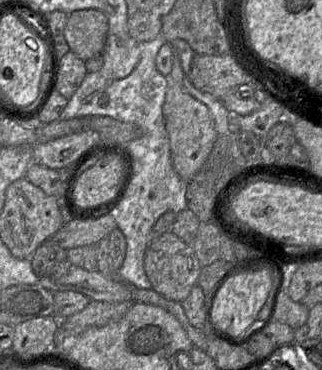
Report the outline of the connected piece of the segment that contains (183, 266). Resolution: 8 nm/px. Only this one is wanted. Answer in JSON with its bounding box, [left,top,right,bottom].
[144,230,202,302]

